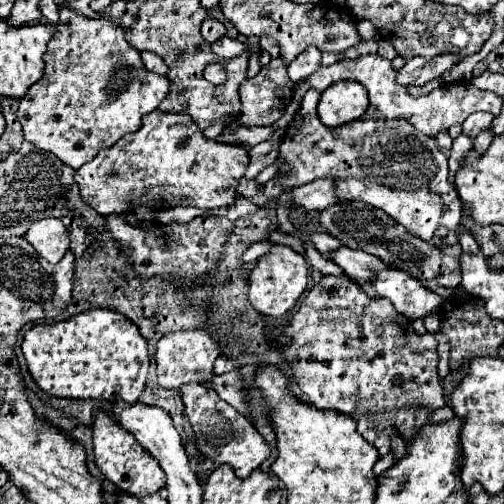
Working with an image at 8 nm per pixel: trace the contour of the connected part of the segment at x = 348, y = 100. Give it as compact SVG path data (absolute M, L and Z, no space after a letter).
M337 81L319 99L319 117L327 127L359 119L369 107L367 91L357 81Z

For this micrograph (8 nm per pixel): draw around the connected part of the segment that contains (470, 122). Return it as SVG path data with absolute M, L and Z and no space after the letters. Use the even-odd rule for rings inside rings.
M473 113L473 115L469 115L469 119L465 119L465 123L461 125L463 135L475 139L483 129L491 127L491 121L493 121L493 115L489 115L489 113Z

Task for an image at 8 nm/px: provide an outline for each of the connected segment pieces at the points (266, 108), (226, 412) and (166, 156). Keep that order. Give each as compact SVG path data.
M263 67L255 77L245 79L239 87L239 123L245 127L273 125L291 103L293 85L285 67Z
M187 383L179 389L179 395L185 403L185 415L189 417L189 423L195 433L195 445L211 461L219 465L231 465L235 473L241 479L245 479L251 475L251 471L259 469L261 463L271 455L269 445L257 433L257 429L241 413L229 407L229 403L219 399L219 395L213 389L205 389L199 383Z
M155 109L145 115L139 131L121 137L111 149L101 151L101 155L77 169L75 181L85 203L103 215L133 211L139 205L151 209L183 205L207 211L235 201L235 189L247 165L245 147L209 141L187 115Z

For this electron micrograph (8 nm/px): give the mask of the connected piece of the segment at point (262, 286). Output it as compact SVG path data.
M271 245L271 249L263 257L259 257L253 269L249 271L249 303L261 315L269 315L269 317L285 315L297 305L299 297L309 287L307 269L309 267L303 255L299 255L287 245Z

